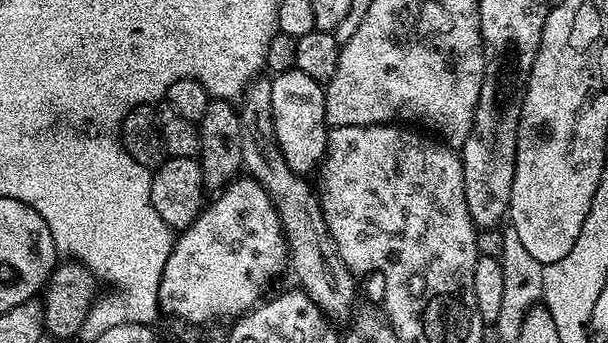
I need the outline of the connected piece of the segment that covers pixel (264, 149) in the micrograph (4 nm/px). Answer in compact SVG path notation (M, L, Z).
M260 75L245 87L238 106L240 117L240 145L243 152L243 169L257 180L261 188L271 196L277 207L281 227L291 256L291 271L297 274L300 290L319 305L319 309L331 321L348 320L354 314L353 302L357 299L357 283L351 268L339 257L339 249L330 237L326 219L322 215L321 202L314 188L304 176L295 174L287 165L278 138L275 137L274 113L271 110L272 80Z

